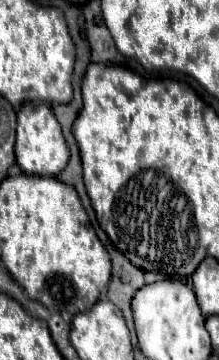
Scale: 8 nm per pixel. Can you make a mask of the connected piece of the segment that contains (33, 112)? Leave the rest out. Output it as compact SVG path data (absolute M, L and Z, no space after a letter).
M28 102L18 112L16 128L16 162L26 174L38 176L58 176L70 158L68 146L60 132L60 124L48 104Z

